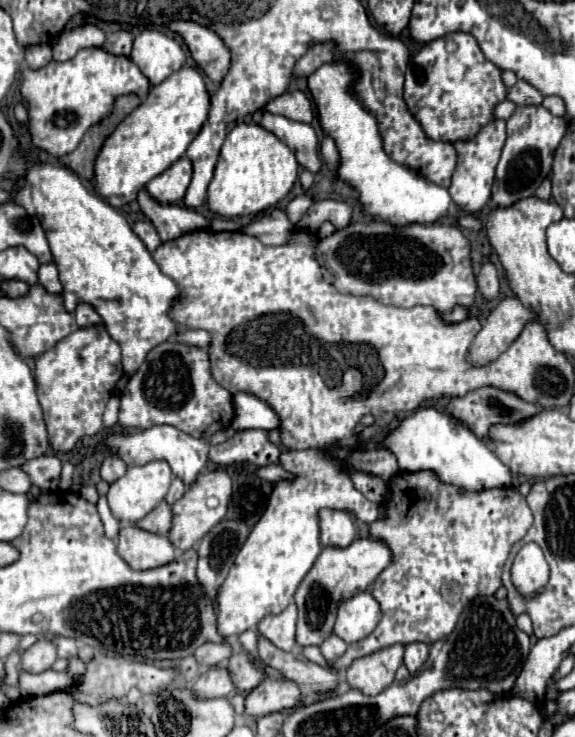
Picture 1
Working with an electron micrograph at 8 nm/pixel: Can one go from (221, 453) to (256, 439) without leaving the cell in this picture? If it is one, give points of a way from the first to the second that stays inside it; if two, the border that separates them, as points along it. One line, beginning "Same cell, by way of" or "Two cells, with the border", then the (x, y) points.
Same cell, by way of (239, 450)

